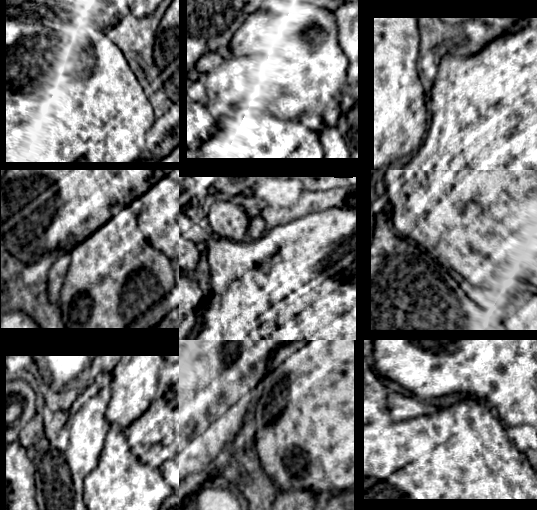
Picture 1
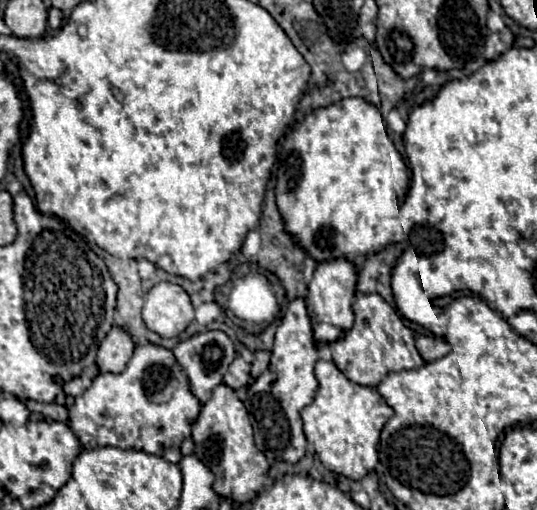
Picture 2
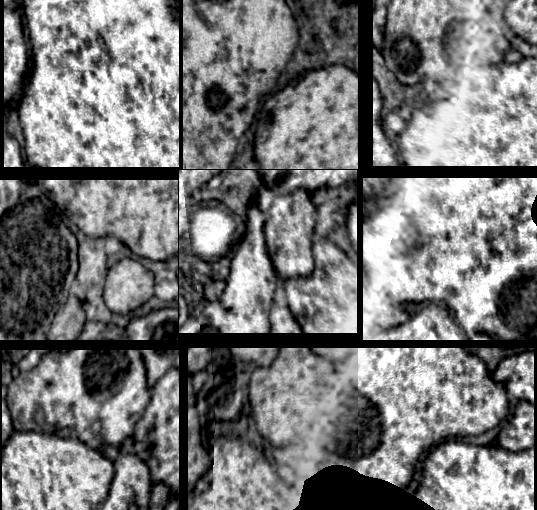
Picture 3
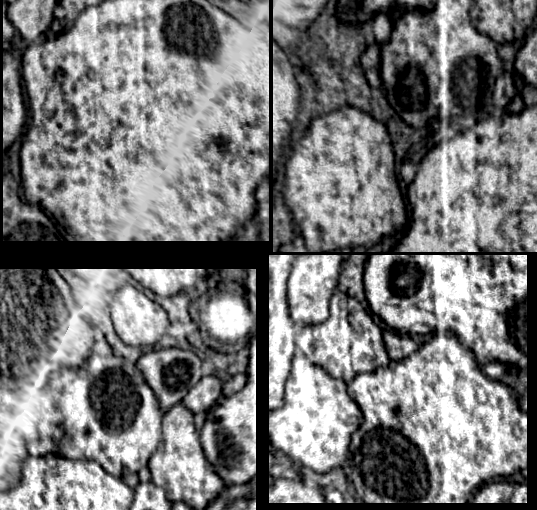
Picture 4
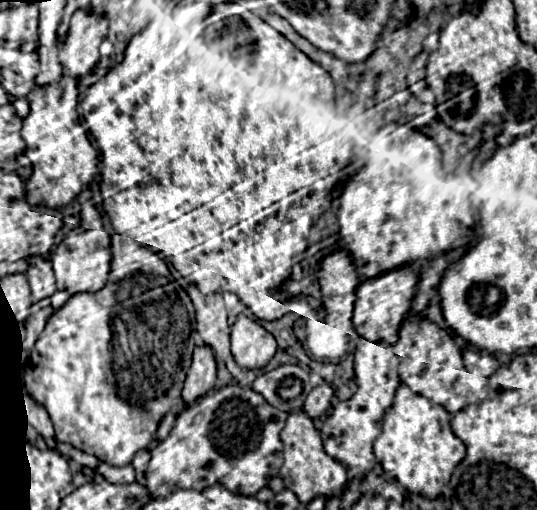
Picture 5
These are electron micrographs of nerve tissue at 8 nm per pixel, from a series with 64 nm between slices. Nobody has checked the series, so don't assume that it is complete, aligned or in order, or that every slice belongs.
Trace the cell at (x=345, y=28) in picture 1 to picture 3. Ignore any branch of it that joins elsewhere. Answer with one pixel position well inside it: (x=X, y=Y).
(x=159, y=334)

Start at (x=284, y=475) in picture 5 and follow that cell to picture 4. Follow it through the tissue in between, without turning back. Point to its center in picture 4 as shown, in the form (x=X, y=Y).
(x=180, y=468)

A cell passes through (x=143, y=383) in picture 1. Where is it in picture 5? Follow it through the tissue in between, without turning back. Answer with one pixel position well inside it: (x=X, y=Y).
(x=384, y=299)

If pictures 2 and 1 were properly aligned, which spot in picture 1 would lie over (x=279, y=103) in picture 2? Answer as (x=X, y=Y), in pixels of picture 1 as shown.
(x=126, y=139)

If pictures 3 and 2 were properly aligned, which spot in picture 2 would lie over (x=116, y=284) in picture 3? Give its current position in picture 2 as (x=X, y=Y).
(x=156, y=303)

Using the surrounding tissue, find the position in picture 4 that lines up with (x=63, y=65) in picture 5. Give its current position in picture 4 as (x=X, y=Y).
(x=13, y=18)

